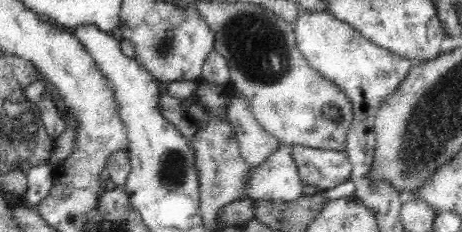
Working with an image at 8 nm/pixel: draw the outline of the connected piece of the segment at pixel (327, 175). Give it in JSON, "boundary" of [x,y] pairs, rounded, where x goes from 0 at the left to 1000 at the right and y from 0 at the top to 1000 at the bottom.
{"boundary":[[[634,629],[632,647],[658,802],[677,802],[699,828],[758,780],[762,707],[747,647],[686,647],[656,629]]]}

